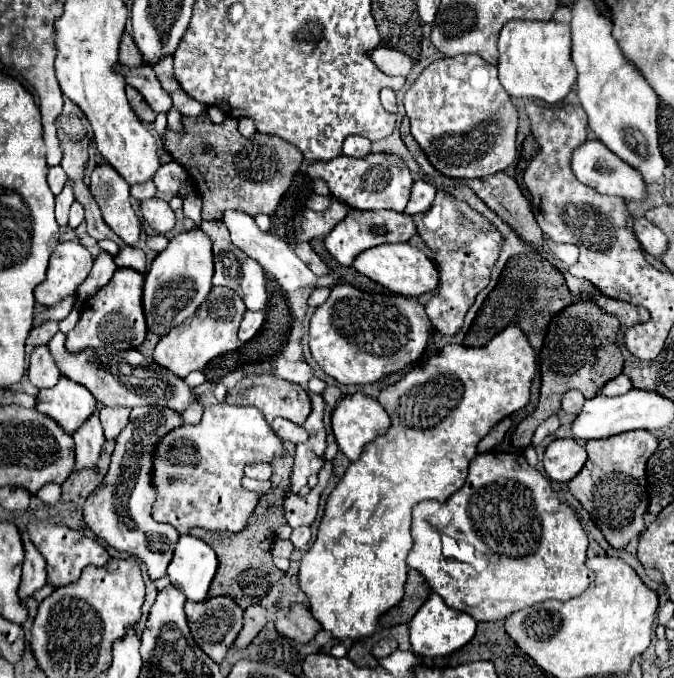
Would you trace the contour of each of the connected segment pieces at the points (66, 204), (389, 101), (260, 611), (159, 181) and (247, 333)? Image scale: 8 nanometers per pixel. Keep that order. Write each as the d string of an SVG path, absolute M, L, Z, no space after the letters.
M66 182L64 190L56 196L56 220L60 226L68 224L68 210L70 210L72 202L74 202L74 196L70 190L70 182Z
M382 90L380 92L380 100L382 100L382 106L388 110L388 112L392 112L392 114L396 114L396 94L392 92L392 90Z
M250 606L244 610L244 626L234 642L236 648L248 646L252 642L252 638L266 626L268 622L268 612L264 606Z
M168 162L158 168L158 174L154 174L154 184L160 192L160 196L178 196L180 186L186 180L186 170L178 162Z
M246 312L244 318L242 318L242 324L240 324L240 332L238 332L238 338L242 342L248 342L250 338L254 338L254 334L262 328L266 320L266 312Z

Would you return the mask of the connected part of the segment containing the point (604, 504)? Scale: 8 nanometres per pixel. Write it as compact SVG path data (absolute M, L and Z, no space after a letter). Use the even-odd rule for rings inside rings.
M632 430L602 440L588 440L588 460L584 468L568 482L572 496L576 496L584 510L588 510L590 518L602 530L612 548L626 548L632 538L646 530L646 462L656 448L658 438L648 430Z

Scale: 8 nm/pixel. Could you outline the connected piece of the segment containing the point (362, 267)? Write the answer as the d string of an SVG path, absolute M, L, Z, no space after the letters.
M382 244L368 248L366 252L358 254L352 266L370 280L386 286L390 292L402 296L422 296L438 286L438 270L434 268L434 262L422 250L410 244Z

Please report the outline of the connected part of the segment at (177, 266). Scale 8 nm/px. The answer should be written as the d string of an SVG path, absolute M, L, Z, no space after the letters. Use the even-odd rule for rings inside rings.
M192 228L174 236L170 244L154 258L142 284L142 308L148 330L158 336L166 336L174 326L190 318L206 300L212 288L212 274L214 264L210 238L200 228Z

